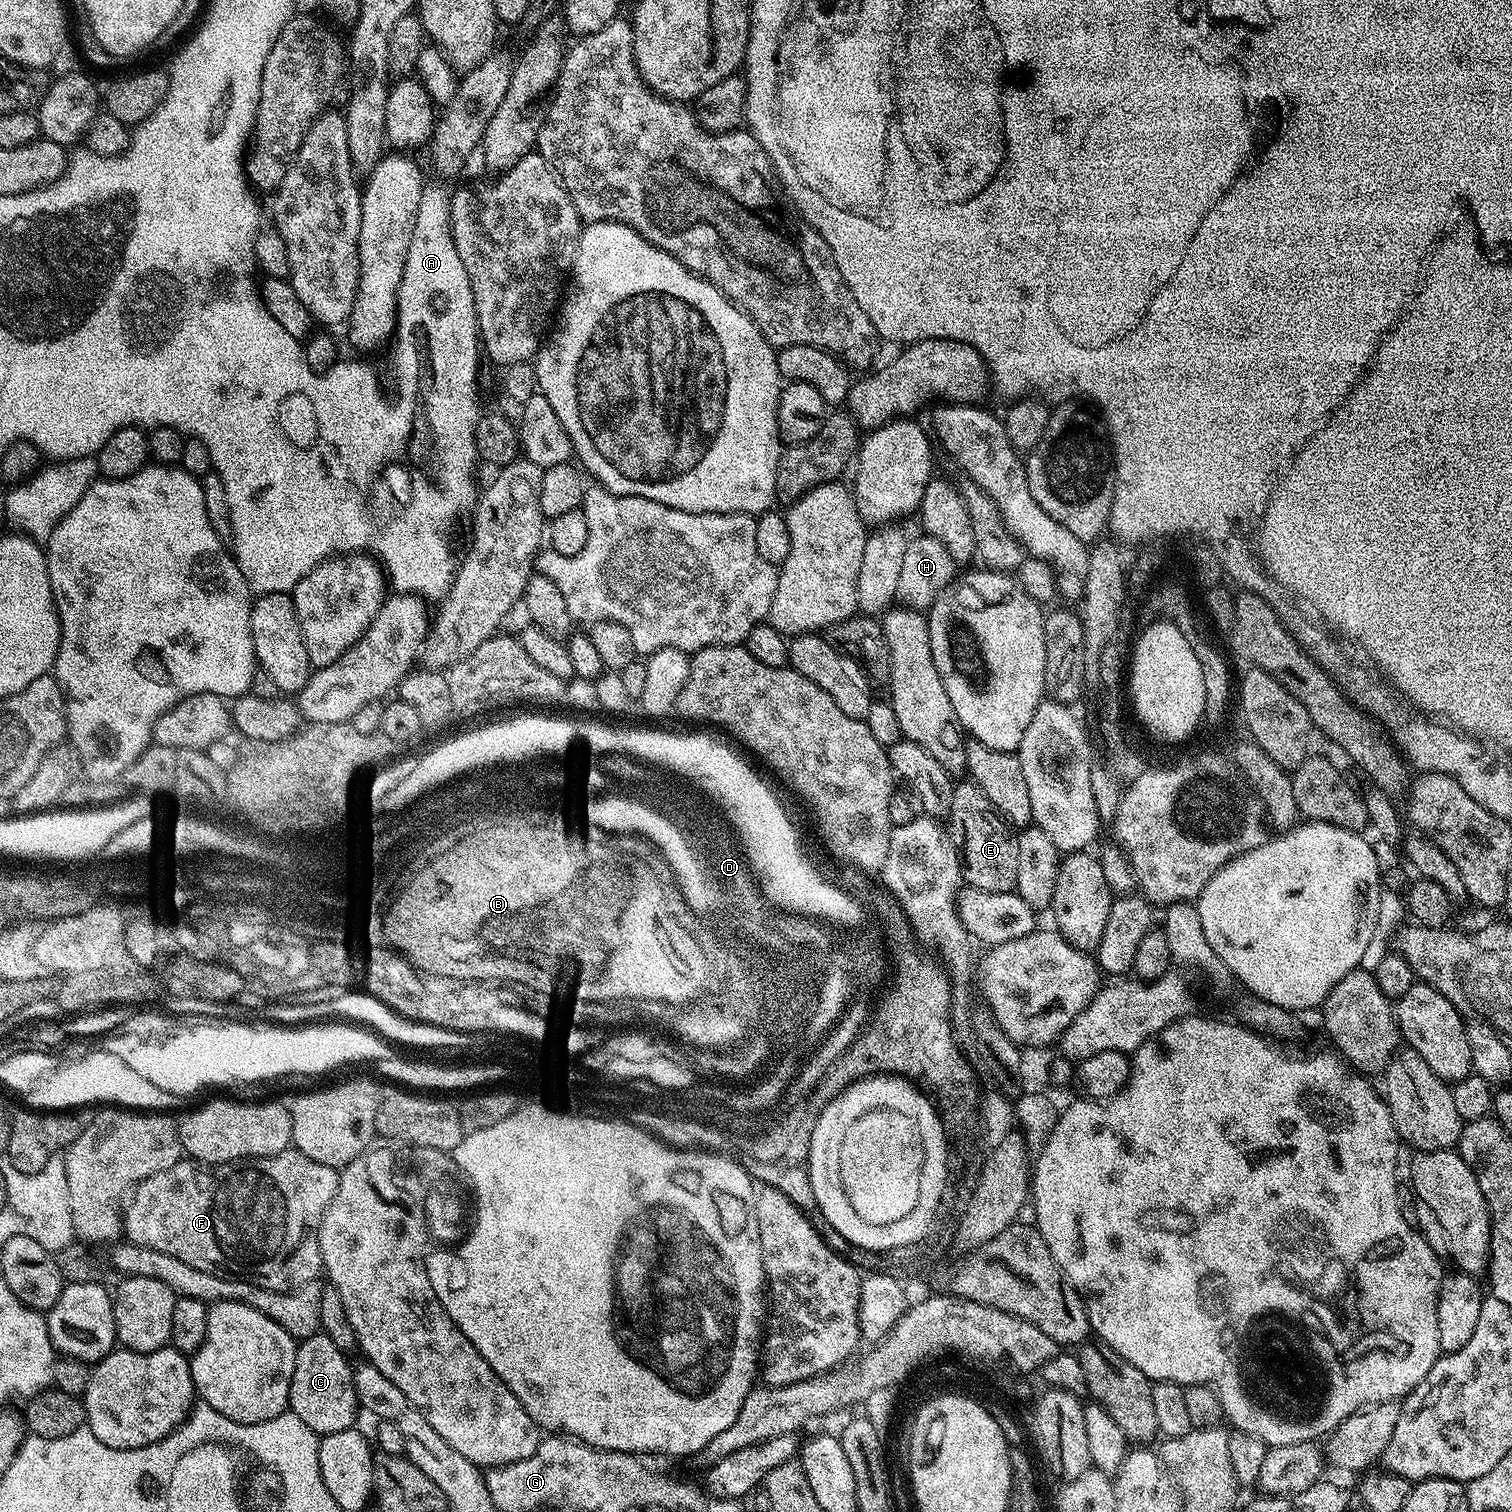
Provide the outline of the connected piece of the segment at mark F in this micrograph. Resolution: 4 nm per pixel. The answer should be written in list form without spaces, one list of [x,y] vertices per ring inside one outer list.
[[[294,1146],[273,1156],[257,1156],[255,1160],[237,1160],[234,1164],[209,1166],[191,1158],[182,1158],[174,1166],[140,1181],[135,1188],[131,1189],[130,1199],[127,1201],[128,1209],[125,1207],[122,1212],[122,1232],[129,1241],[150,1246],[154,1250],[162,1250],[162,1254],[174,1254],[174,1258],[196,1267],[197,1270],[218,1272],[222,1276],[234,1276],[237,1280],[249,1280],[252,1284],[262,1286],[266,1290],[288,1292],[291,1288],[313,1283],[317,1279],[316,1275],[321,1275],[320,1227],[328,1204],[338,1190],[339,1181],[340,1172],[337,1169],[322,1166],[322,1162],[314,1162],[314,1158],[306,1158],[306,1154],[302,1154]]]

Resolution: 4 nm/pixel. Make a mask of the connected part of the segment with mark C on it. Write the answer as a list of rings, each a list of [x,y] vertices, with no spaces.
[[[315,1332],[310,1338],[299,1341],[296,1345],[296,1357],[294,1358],[294,1378],[290,1382],[290,1394],[288,1395],[288,1408],[295,1419],[306,1422],[310,1430],[314,1430],[320,1436],[338,1434],[338,1430],[346,1430],[357,1423],[356,1391],[352,1378],[353,1365],[348,1364],[349,1357],[325,1332]]]

